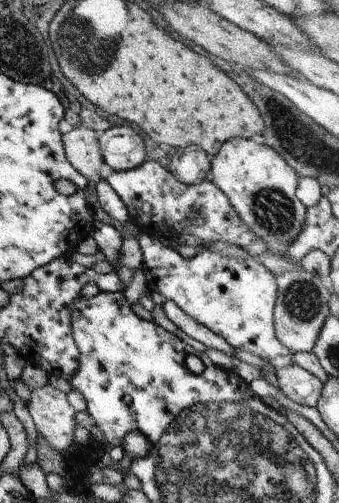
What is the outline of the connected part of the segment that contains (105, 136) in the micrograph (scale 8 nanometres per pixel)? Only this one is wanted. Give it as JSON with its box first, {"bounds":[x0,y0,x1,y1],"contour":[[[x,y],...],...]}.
{"bounds":[97,125,146,171],"contour":[[[112,125],[98,133],[97,140],[103,163],[113,171],[126,171],[146,160],[144,143],[140,135],[128,125]]]}

